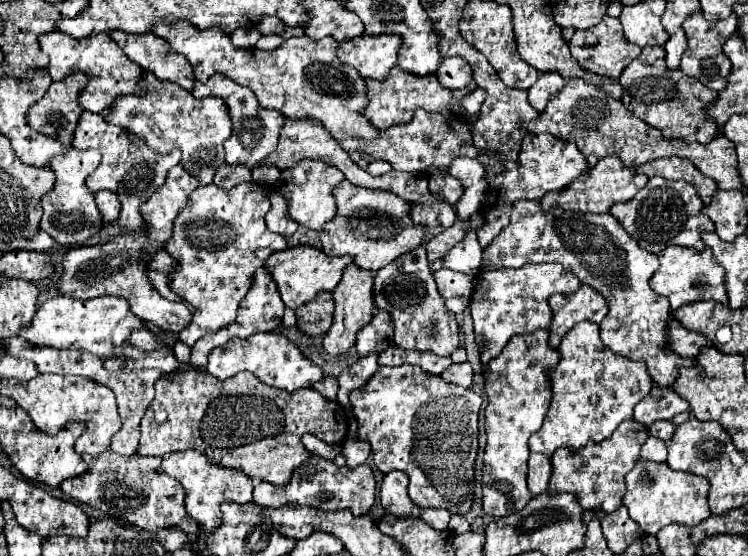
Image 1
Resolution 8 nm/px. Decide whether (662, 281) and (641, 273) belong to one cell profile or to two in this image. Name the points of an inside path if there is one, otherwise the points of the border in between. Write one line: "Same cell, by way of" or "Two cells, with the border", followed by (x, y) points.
Two cells, with the border (657, 255), (660, 260), (660, 266), (656, 274), (653, 274), (651, 278), (650, 287), (655, 294), (660, 294), (662, 297), (669, 299), (671, 314)

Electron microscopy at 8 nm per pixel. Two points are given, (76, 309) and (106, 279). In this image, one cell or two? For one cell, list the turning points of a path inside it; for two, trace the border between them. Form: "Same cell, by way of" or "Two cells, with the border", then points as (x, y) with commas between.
Two cells, with the border (60, 295), (79, 300), (90, 300), (91, 298), (106, 295), (125, 298), (129, 302), (133, 314), (146, 320), (147, 326)

